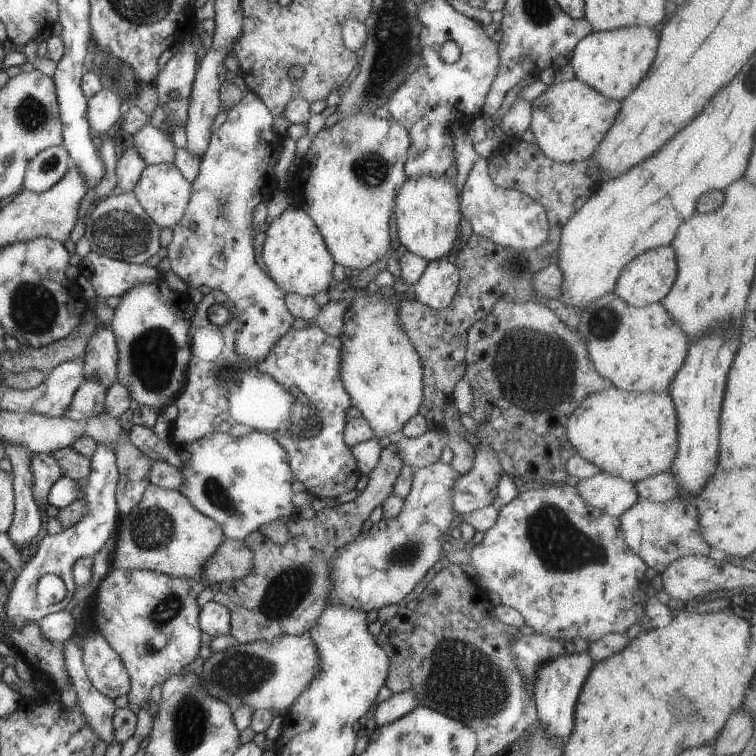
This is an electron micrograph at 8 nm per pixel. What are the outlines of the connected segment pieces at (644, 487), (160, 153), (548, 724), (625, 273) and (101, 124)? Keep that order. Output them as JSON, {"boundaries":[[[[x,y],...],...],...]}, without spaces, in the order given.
{"boundaries":[[[[665,471],[634,483],[638,498],[653,502],[680,498],[680,488],[672,472]]],[[[145,124],[132,135],[133,146],[146,165],[173,163],[176,144],[168,132],[163,132],[151,124]]],[[[585,651],[562,654],[538,666],[532,680],[532,697],[535,701],[537,722],[548,737],[566,740],[569,736],[573,728],[574,704],[593,663],[592,658]]],[[[669,245],[650,248],[634,256],[619,271],[615,281],[614,293],[623,302],[634,307],[642,307],[649,303],[660,302],[671,288],[677,276],[676,256]]],[[[102,87],[99,92],[86,99],[86,115],[91,134],[112,134],[121,119],[121,102],[115,91]]]]}

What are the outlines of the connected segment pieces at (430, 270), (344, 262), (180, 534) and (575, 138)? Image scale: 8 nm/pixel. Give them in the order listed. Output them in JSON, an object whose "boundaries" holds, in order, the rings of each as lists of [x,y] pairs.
{"boundaries":[[[[446,259],[429,261],[410,289],[421,304],[439,310],[450,302],[458,287],[457,267]]],[[[356,114],[355,116],[338,120],[329,128],[323,127],[315,134],[307,153],[301,158],[299,165],[297,166],[297,171],[294,173],[294,179],[290,187],[292,190],[290,195],[293,204],[301,208],[302,211],[305,211],[309,215],[309,218],[315,223],[335,264],[341,264],[343,268],[352,268],[359,272],[364,268],[367,268],[372,262],[379,260],[385,253],[388,253],[390,240],[387,222],[389,222],[389,216],[393,214],[394,200],[398,193],[398,188],[401,188],[401,185],[405,182],[405,179],[407,179],[403,170],[403,165],[409,143],[410,140],[405,128],[391,116],[389,119],[380,119],[374,115],[365,116],[364,114]]],[[[149,483],[147,488],[145,488],[145,490],[142,492],[141,500],[128,512],[127,516],[119,515],[117,519],[115,534],[116,545],[114,547],[114,551],[112,552],[112,561],[109,568],[110,570],[125,569],[130,571],[147,569],[150,571],[160,572],[164,575],[177,577],[178,579],[203,580],[203,582],[207,582],[207,580],[201,578],[200,571],[202,570],[204,563],[216,551],[216,548],[219,546],[219,544],[221,544],[223,539],[224,536],[222,533],[222,528],[208,516],[197,512],[197,510],[193,508],[193,505],[189,504],[189,501],[177,489],[164,489],[160,486]]],[[[573,79],[549,85],[531,101],[531,120],[528,126],[541,152],[558,163],[587,160],[603,140],[619,112],[620,102],[605,98],[580,80]]]]}

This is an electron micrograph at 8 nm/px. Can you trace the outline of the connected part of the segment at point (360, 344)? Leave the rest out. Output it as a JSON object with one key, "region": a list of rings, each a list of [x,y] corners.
{"region":[[[349,279],[331,283],[326,290],[331,301],[349,299],[344,312],[343,324],[338,339],[341,341],[338,375],[345,392],[351,399],[352,406],[359,409],[361,416],[369,423],[375,438],[384,442],[399,434],[400,428],[417,414],[417,408],[423,398],[422,364],[413,348],[409,337],[400,329],[398,322],[398,302],[400,297],[383,297],[377,292],[365,293],[364,289],[356,289],[350,285]]]}

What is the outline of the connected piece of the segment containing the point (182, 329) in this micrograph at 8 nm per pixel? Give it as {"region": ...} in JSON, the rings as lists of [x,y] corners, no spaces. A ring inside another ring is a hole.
{"region":[[[163,276],[148,285],[136,285],[123,294],[114,308],[109,328],[114,333],[117,347],[116,377],[129,392],[131,400],[139,405],[147,405],[162,410],[173,403],[173,398],[183,386],[186,368],[191,356],[188,328],[195,314],[195,306],[189,301],[186,290],[182,293],[170,291]]]}

